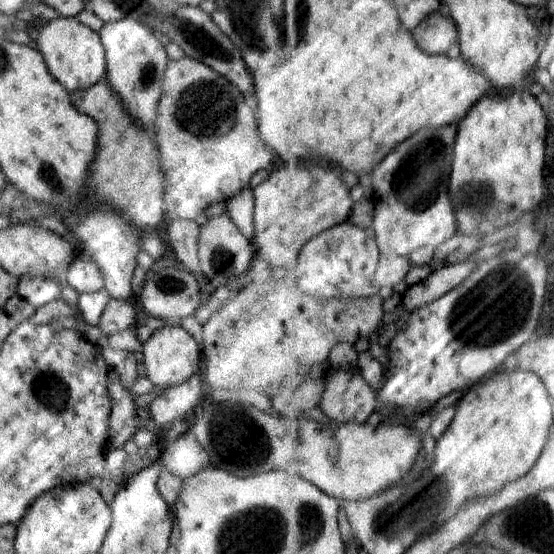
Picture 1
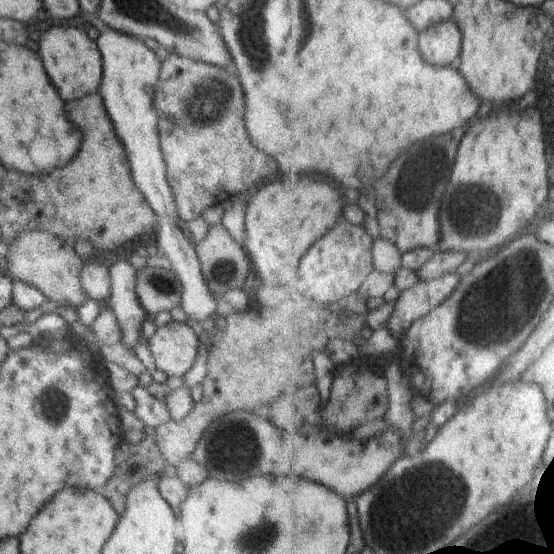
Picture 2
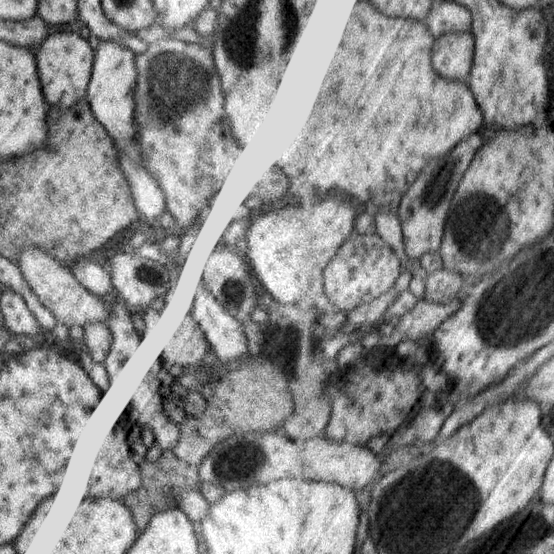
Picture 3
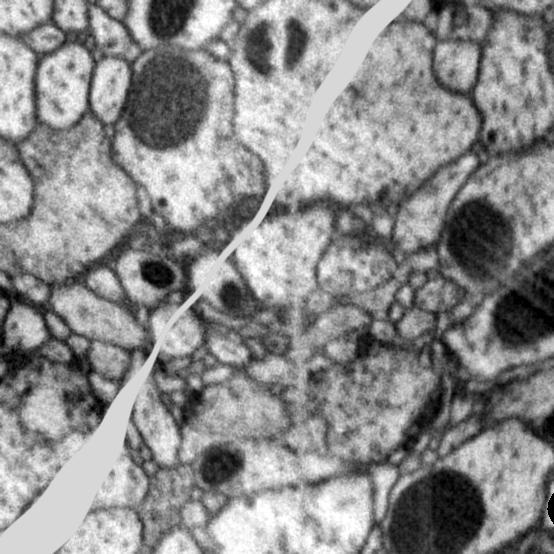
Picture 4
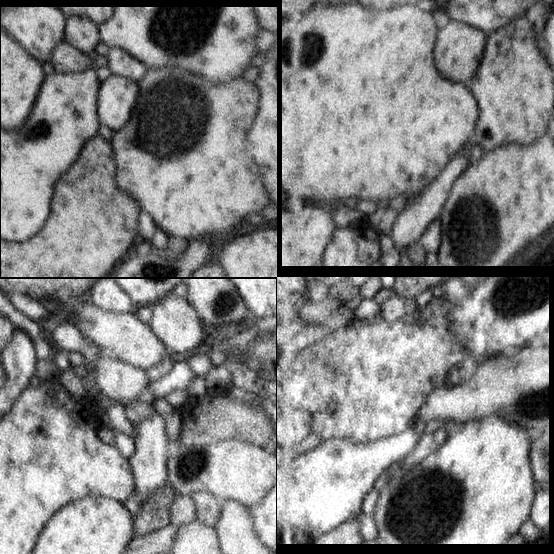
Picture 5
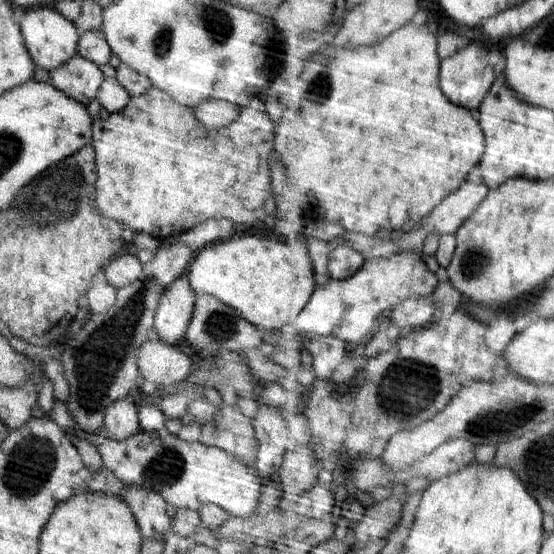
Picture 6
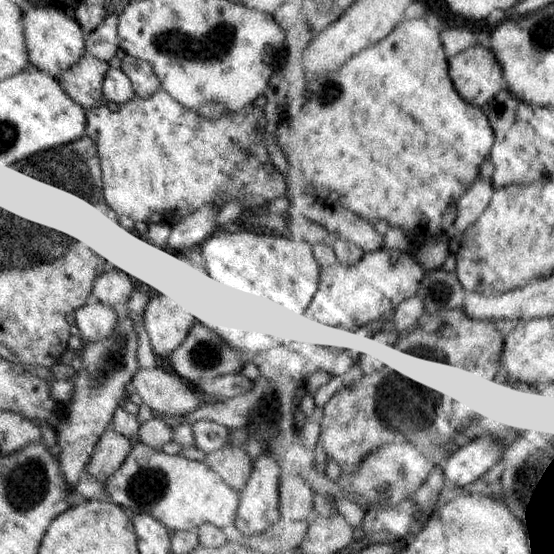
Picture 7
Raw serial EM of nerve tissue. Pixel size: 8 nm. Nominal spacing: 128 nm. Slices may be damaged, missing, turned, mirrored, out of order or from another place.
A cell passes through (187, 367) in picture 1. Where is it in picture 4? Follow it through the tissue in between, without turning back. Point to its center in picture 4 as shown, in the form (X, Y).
(178, 332)

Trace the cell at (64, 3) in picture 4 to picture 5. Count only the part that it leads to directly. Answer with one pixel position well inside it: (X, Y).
(83, 35)

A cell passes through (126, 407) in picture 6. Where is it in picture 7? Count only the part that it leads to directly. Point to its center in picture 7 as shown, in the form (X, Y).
(113, 447)

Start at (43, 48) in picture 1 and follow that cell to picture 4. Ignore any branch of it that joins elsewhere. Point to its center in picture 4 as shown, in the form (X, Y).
(64, 78)

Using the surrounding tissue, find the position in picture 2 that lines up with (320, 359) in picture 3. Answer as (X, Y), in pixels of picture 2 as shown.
(307, 352)

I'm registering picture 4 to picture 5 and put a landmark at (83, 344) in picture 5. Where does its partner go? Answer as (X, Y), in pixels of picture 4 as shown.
(79, 339)

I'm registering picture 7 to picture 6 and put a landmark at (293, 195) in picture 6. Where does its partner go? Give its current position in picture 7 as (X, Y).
(298, 182)

